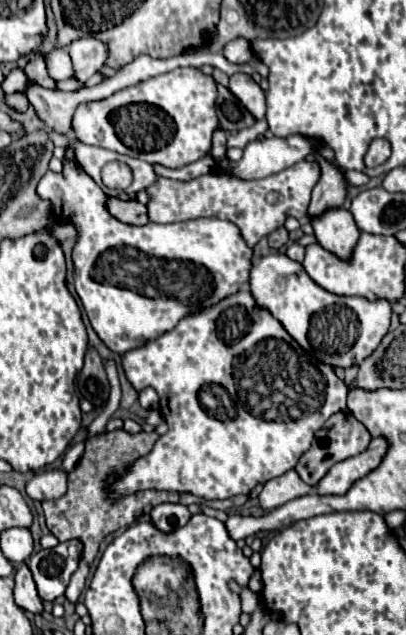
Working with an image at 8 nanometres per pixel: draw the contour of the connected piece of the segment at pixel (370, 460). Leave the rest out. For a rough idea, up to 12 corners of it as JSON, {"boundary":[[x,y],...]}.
{"boundary":[[385,439],[335,463],[315,487],[319,495],[343,495],[373,471],[387,451]]}

